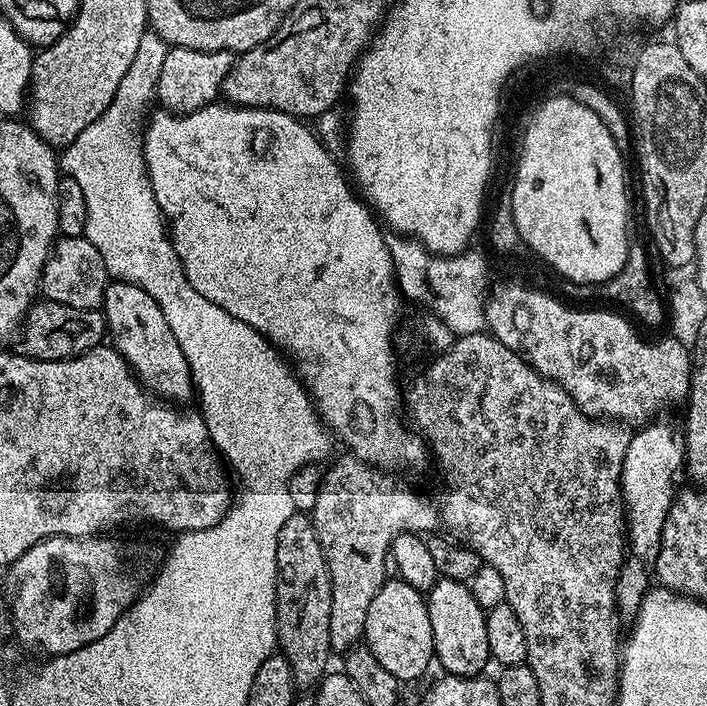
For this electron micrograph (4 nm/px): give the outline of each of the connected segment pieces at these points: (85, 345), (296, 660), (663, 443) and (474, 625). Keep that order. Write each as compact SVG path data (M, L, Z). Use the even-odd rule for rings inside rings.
M40 298L28 309L19 340L19 351L33 360L72 360L105 343L104 313L94 308L75 308Z
M293 512L290 518L286 518L282 530L278 534L278 554L276 555L276 642L279 651L288 660L288 665L292 671L292 683L297 689L312 690L317 687L319 681L323 680L328 668L328 656L333 655L330 646L330 598L332 597L332 583L330 582L330 574L328 573L328 563L322 554L322 546L318 542L318 534L312 525L311 515L303 512Z
M649 422L639 430L631 433L626 458L622 462L622 474L620 475L620 493L624 496L626 509L626 552L624 564L620 568L620 576L616 579L616 607L625 617L635 617L640 610L640 603L644 595L650 590L650 566L655 565L660 553L660 532L668 517L668 511L672 509L672 501L677 495L676 471L683 469L686 464L686 444L680 436L668 424L661 422Z
M439 579L426 594L430 630L434 634L434 656L450 676L479 676L490 664L486 642L486 610L474 602L467 583L462 580Z

